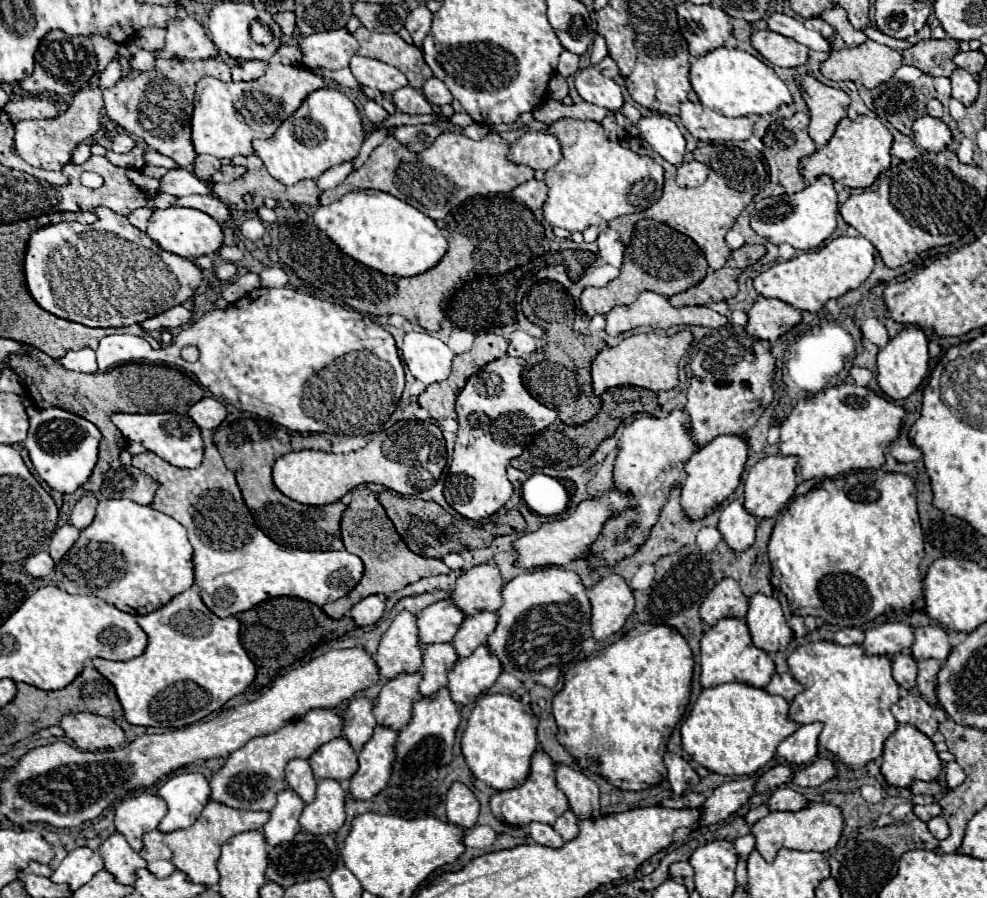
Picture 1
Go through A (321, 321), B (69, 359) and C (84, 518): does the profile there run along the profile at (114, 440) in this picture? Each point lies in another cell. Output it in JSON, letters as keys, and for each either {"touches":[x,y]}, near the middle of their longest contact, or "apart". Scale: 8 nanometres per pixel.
{"A":{"touches":[159,364]},"B":{"touches":[73,369]},"C":{"touches":[90,492]}}

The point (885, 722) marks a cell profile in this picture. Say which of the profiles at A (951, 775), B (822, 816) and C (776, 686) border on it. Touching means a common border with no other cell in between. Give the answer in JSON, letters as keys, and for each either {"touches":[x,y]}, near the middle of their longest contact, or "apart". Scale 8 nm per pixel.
{"A":"apart","B":"apart","C":{"touches":[798,683]}}

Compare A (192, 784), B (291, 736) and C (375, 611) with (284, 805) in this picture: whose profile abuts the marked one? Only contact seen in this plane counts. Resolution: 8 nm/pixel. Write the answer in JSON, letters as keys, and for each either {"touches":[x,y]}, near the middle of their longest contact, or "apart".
{"A":"apart","B":{"touches":[276,798]},"C":"apart"}

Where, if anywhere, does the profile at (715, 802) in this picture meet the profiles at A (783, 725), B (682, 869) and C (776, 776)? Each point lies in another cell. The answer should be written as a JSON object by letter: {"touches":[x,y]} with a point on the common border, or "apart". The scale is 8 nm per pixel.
{"A":{"touches":[750,775]},"B":"apart","C":{"touches":[755,784]}}

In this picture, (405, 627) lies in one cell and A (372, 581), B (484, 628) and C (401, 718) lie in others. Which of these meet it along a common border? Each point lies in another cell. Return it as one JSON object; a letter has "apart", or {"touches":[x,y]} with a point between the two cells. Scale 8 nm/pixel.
{"A":"apart","B":"apart","C":{"touches":[402,672]}}

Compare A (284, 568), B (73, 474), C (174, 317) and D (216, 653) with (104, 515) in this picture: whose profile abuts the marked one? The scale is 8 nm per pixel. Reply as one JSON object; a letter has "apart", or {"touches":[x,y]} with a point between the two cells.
{"A":{"touches":[186,533]},"B":"apart","C":"apart","D":{"touches":[166,602]}}

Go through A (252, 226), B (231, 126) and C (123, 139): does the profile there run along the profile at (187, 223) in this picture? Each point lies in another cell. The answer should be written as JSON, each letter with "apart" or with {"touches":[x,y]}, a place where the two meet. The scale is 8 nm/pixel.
{"A":"apart","B":"apart","C":"apart"}

